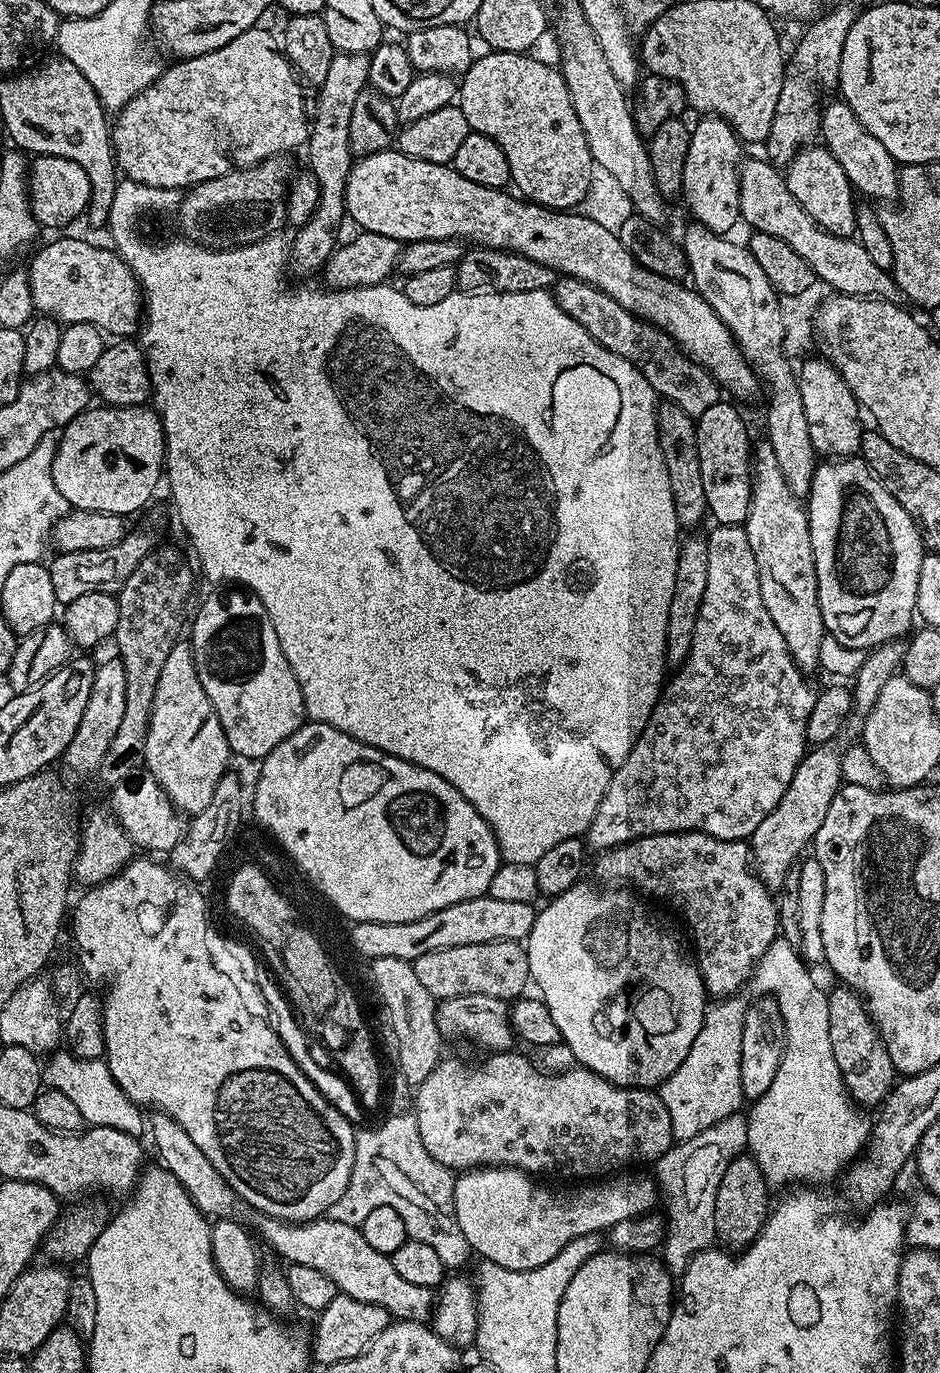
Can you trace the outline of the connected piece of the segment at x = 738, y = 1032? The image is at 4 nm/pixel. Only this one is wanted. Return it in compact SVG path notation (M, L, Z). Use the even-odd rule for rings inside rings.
M740 998L713 1003L704 1013L702 1030L698 1030L690 1054L686 1054L682 1066L659 1085L658 1094L670 1114L672 1135L677 1141L694 1138L702 1134L702 1130L710 1130L714 1122L722 1122L722 1118L735 1116L741 1111L740 1104L745 1103L740 1085L745 1007L745 1001Z

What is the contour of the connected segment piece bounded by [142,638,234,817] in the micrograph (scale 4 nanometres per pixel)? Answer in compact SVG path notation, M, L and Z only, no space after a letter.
M181 638L177 640L174 650L170 650L170 655L162 666L162 675L158 678L158 690L154 694L150 714L150 730L146 734L146 746L142 757L143 767L148 767L145 768L147 775L153 776L158 786L166 790L172 805L181 814L193 817L209 805L218 782L230 772L228 759L233 759L233 756L232 749L228 747L226 734L222 730L222 722L218 722L218 714L210 698L206 698L206 690L202 690L202 682L198 680L192 645L187 639Z

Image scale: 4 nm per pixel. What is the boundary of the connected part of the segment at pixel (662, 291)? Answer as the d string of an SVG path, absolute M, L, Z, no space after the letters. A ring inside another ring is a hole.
M399 150L375 152L359 157L353 163L344 187L344 211L347 219L352 219L357 224L357 229L386 234L386 238L401 242L458 240L471 242L482 248L501 248L507 252L517 252L526 258L534 258L534 262L546 266L551 272L560 276L573 276L582 284L602 290L602 294L610 294L610 298L614 298L618 306L626 306L626 310L630 310L637 318L648 320L662 329L677 348L692 360L696 360L713 376L725 393L729 392L732 396L756 396L760 392L761 395L760 377L741 354L735 338L720 321L718 314L714 314L712 307L687 283L662 278L662 274L646 270L646 266L642 266L632 257L630 250L622 246L617 233L598 226L597 222L579 211L543 208L541 204L517 198L511 191L478 186L478 182L462 178L462 174L458 174L456 169L449 165L422 162L418 158L402 154Z

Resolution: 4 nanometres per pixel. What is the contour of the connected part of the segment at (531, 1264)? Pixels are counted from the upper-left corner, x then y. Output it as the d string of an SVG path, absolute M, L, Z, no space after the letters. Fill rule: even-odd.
M473 1168L464 1170L455 1177L456 1185L454 1186L454 1210L458 1218L458 1226L462 1230L462 1234L466 1234L466 1242L469 1249L473 1253L480 1255L481 1261L489 1260L498 1266L506 1266L506 1270L534 1270L538 1266L546 1266L546 1262L550 1262L550 1258L554 1258L554 1254L558 1254L558 1250L562 1250L562 1246L566 1246L566 1242L574 1242L583 1236L595 1237L595 1232L603 1233L609 1228L613 1228L618 1222L626 1222L627 1220L635 1220L638 1216L647 1216L653 1211L652 1208L656 1204L656 1196L658 1200L657 1182L651 1175L648 1176L624 1176L628 1174L620 1174L615 1178L604 1178L599 1182L588 1182L585 1188L572 1188L569 1192L555 1192L552 1188L543 1188L540 1184L535 1184L533 1177L527 1172L520 1171L519 1168Z

